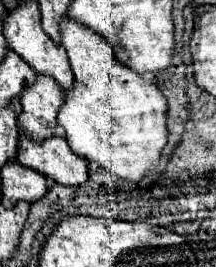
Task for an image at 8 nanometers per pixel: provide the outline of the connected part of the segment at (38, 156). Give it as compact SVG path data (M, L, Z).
M22 134L18 142L18 164L22 164L24 168L32 168L44 174L46 178L52 178L56 184L62 186L82 186L88 180L88 162L80 156L74 156L68 142L56 136L46 138L44 142L32 142L28 136Z

